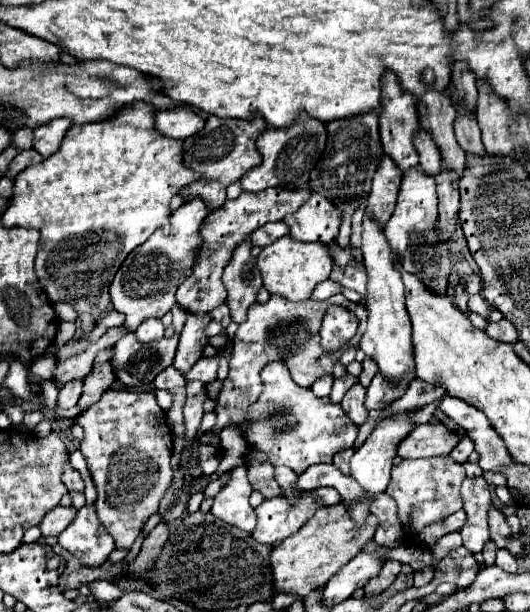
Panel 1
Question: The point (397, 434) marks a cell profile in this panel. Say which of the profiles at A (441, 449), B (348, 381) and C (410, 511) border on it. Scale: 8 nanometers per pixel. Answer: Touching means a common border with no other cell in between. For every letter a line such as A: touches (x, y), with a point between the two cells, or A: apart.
A: touches (404, 439)
B: apart
C: touches (390, 478)

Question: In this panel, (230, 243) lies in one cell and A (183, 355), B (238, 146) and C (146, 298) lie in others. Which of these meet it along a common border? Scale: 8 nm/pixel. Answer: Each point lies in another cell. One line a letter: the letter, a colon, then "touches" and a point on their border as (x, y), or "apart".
A: touches (200, 311)
B: touches (221, 206)
C: touches (196, 257)

